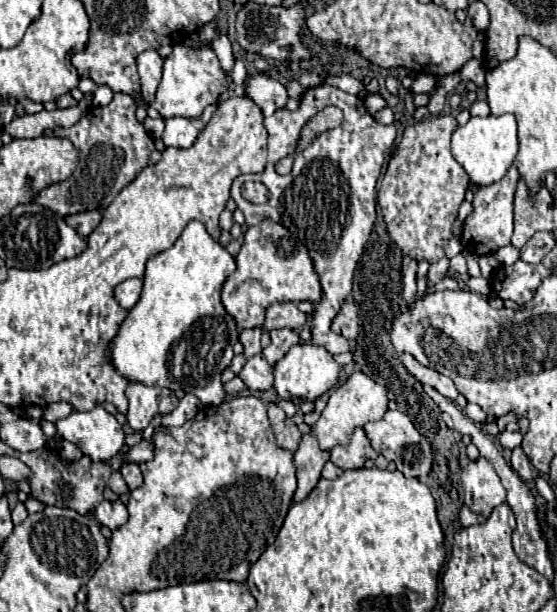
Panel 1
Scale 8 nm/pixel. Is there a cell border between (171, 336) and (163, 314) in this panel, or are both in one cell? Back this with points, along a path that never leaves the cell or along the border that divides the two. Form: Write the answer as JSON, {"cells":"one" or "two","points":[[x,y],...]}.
{"cells":"one","points":[[170,325]]}

